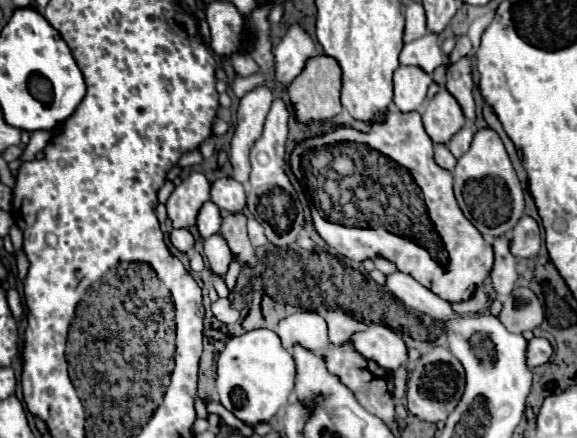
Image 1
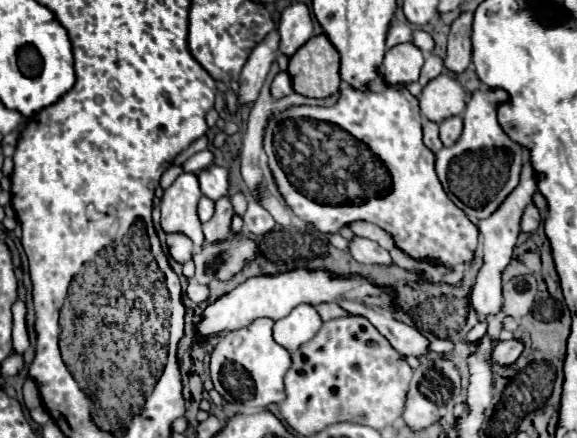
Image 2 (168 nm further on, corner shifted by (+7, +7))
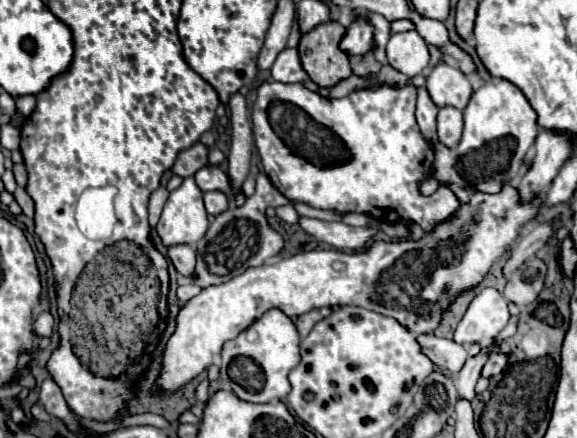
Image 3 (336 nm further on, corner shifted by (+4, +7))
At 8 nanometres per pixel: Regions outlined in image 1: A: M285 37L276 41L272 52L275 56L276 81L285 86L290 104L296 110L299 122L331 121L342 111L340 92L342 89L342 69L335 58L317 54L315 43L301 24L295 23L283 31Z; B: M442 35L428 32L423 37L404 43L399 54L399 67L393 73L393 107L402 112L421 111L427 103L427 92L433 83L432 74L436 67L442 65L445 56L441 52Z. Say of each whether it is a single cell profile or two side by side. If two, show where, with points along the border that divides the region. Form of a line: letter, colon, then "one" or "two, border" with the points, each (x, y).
A: two, border (316, 54), (304, 63), (302, 69), (287, 87)
B: two, border (400, 65), (415, 64), (431, 74)

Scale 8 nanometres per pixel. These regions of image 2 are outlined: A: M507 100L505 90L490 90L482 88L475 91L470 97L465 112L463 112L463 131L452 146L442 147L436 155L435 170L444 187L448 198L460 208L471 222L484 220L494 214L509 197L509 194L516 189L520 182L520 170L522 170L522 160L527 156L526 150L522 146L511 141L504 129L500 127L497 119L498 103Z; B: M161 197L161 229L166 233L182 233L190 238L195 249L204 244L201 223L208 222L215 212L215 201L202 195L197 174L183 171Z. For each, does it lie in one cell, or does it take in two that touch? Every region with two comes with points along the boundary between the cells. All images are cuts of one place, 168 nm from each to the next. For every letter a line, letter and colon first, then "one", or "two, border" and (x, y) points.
A: one
B: two, border (202, 195), (196, 204), (197, 217), (200, 223)

